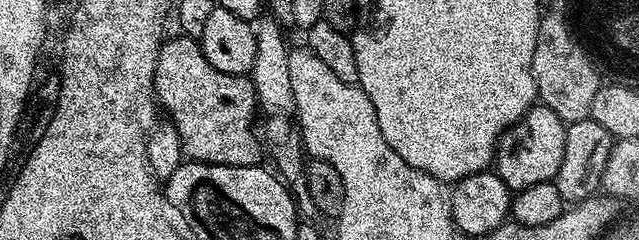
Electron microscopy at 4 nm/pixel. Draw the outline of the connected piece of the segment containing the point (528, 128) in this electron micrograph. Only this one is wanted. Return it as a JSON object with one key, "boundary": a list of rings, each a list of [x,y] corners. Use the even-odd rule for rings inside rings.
{"boundary":[[[535,103],[531,108],[528,109],[528,113],[524,115],[517,124],[512,125],[503,136],[500,137],[500,143],[496,146],[496,155],[494,157],[494,171],[496,175],[502,178],[502,182],[506,182],[506,186],[513,193],[521,192],[526,190],[530,186],[538,186],[539,184],[546,184],[555,181],[556,175],[558,174],[558,166],[562,166],[562,154],[566,150],[566,125],[562,118],[558,118],[558,114],[554,114],[554,110],[550,110],[545,104]]]}

